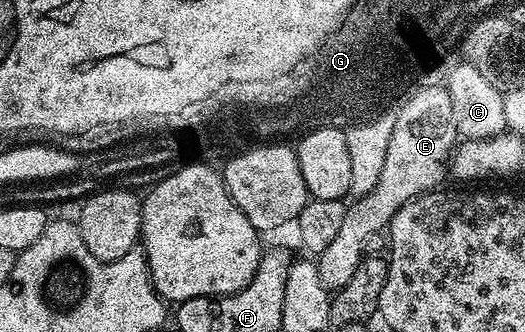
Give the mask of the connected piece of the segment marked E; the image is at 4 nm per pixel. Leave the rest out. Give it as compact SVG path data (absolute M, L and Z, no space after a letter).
M446 86L423 87L412 91L406 110L390 120L389 149L385 149L385 165L377 185L367 195L358 196L348 206L345 221L337 237L317 257L321 281L334 293L341 290L353 277L361 258L360 244L371 235L378 235L390 224L392 217L411 199L434 191L443 178L448 178L449 164L457 146L453 125L453 105Z

